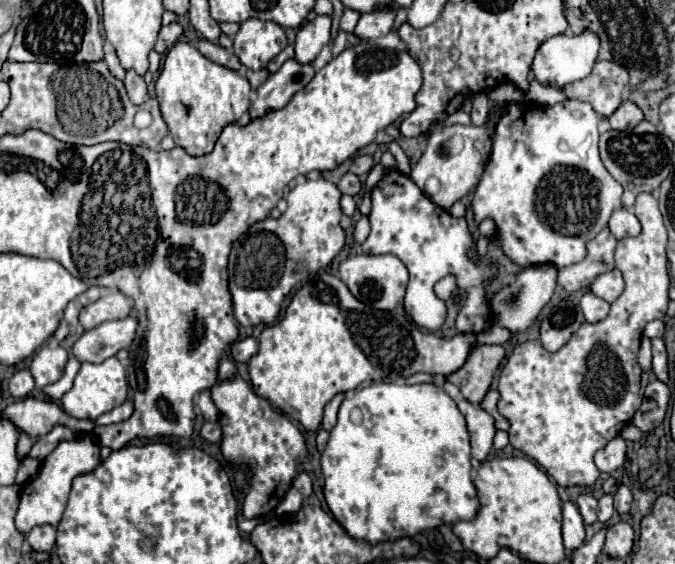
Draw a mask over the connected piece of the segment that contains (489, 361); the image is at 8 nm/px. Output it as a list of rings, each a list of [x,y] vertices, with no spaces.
[[[476,345],[470,351],[464,367],[460,367],[460,371],[454,371],[446,379],[456,383],[470,403],[480,403],[490,389],[492,377],[500,367],[504,355],[506,351],[502,345]]]

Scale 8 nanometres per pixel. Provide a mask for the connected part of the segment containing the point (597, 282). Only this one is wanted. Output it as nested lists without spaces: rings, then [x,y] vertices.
[[[618,269],[614,271],[608,271],[608,273],[602,273],[594,279],[590,291],[602,299],[606,299],[608,303],[616,301],[618,295],[622,293],[624,289],[624,281],[622,281],[622,273]]]

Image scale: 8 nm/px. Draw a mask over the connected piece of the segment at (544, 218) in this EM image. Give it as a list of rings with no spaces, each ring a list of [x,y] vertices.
[[[566,99],[540,109],[546,117],[524,117],[524,105],[512,107],[500,123],[492,139],[492,155],[484,175],[474,191],[472,213],[474,223],[492,219],[498,229],[498,241],[510,261],[520,267],[552,263],[558,269],[580,263],[586,257],[586,241],[596,237],[606,225],[614,209],[622,207],[622,187],[606,171],[598,157],[598,113],[590,103]]]

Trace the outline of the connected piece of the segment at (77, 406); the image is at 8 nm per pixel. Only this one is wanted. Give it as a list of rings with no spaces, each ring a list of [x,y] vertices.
[[[108,357],[102,363],[82,363],[82,367],[74,379],[74,387],[68,393],[64,393],[64,397],[60,401],[62,401],[62,409],[68,415],[72,415],[76,419],[96,419],[102,413],[124,403],[126,397],[128,397],[126,371],[116,357]]]

